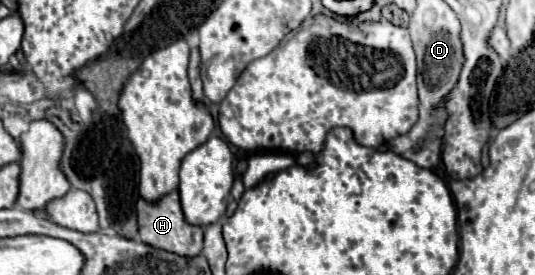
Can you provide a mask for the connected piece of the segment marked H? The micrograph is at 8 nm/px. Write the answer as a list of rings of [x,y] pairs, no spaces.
[[[178,191],[168,193],[158,203],[146,203],[144,199],[140,199],[136,203],[136,209],[138,209],[138,227],[140,227],[142,243],[152,245],[156,249],[164,249],[164,251],[176,253],[176,255],[182,255],[182,257],[196,257],[196,255],[202,253],[204,231],[202,231],[202,227],[186,223],[184,215],[182,215]]]

